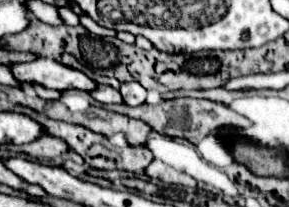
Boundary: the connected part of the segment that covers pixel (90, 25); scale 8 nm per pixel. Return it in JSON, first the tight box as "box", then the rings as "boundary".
{"box":[81,17,116,37],"boundary":[[[81,17],[81,25],[85,25],[89,31],[91,31],[91,34],[97,37],[115,37],[116,32],[113,29],[108,29],[104,27],[99,27],[93,19],[89,19],[89,17]]]}

